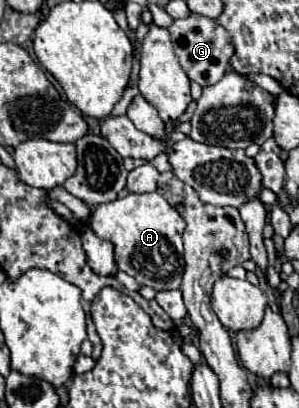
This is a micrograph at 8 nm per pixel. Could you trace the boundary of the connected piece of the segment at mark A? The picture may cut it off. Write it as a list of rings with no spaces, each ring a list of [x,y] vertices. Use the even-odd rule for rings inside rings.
[[[127,193],[123,197],[117,197],[115,201],[97,205],[93,209],[93,217],[91,217],[91,229],[95,231],[97,237],[107,239],[115,245],[115,261],[119,265],[121,271],[125,271],[127,275],[135,277],[141,285],[149,285],[155,291],[161,289],[179,289],[181,285],[181,275],[183,275],[183,231],[185,231],[185,221],[183,217],[177,213],[177,209],[173,205],[167,203],[167,199],[163,195],[155,193]]]

